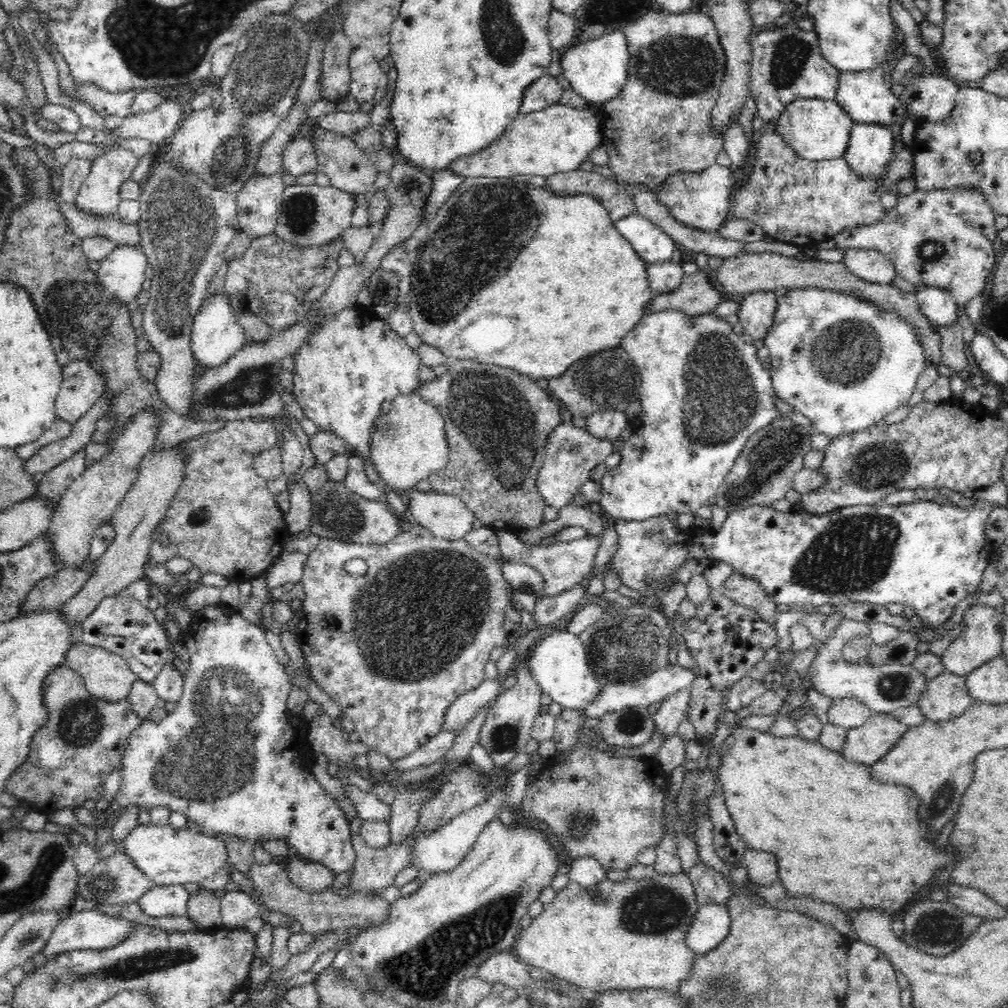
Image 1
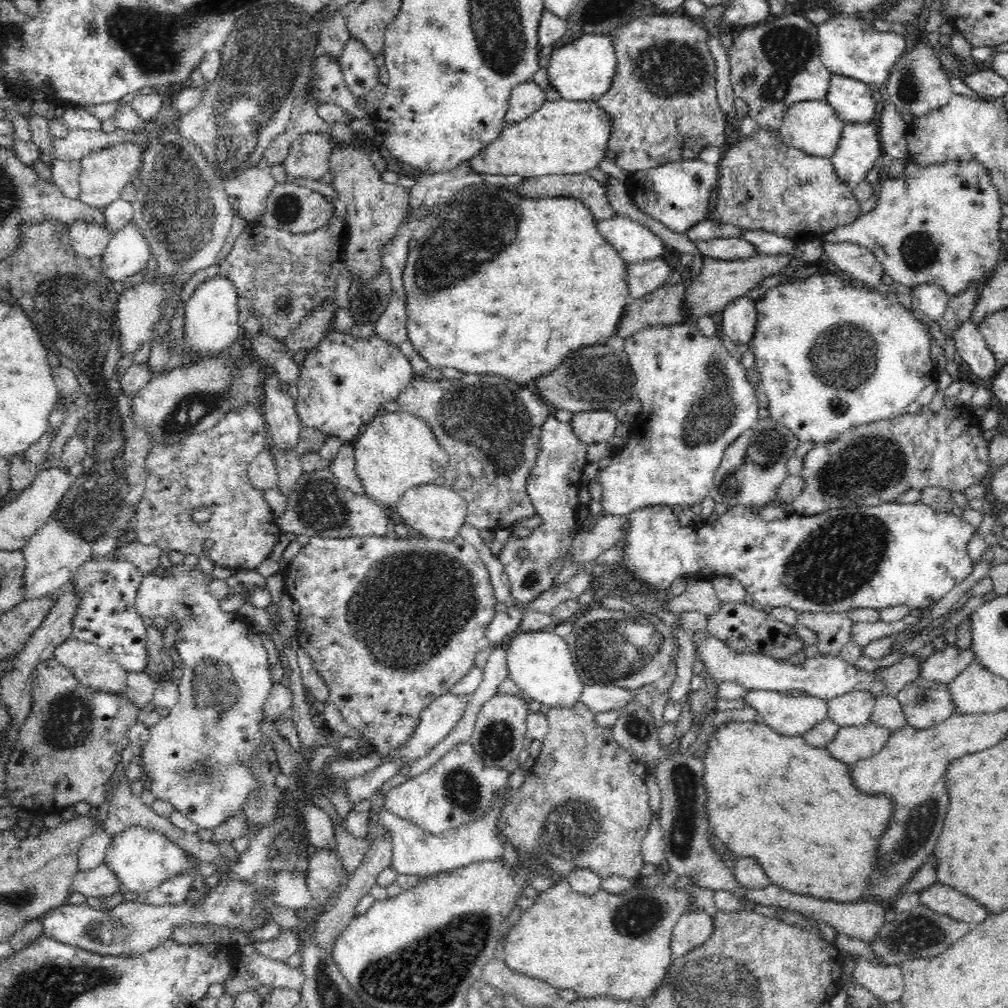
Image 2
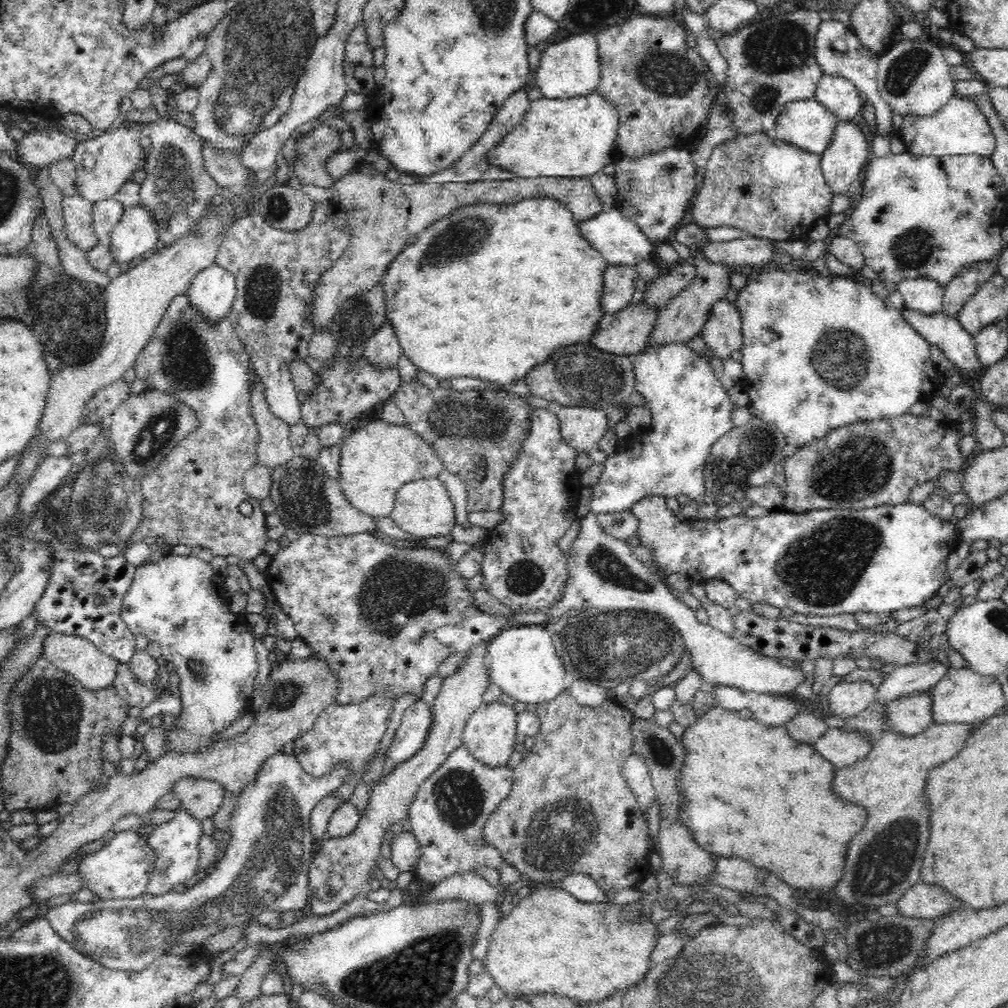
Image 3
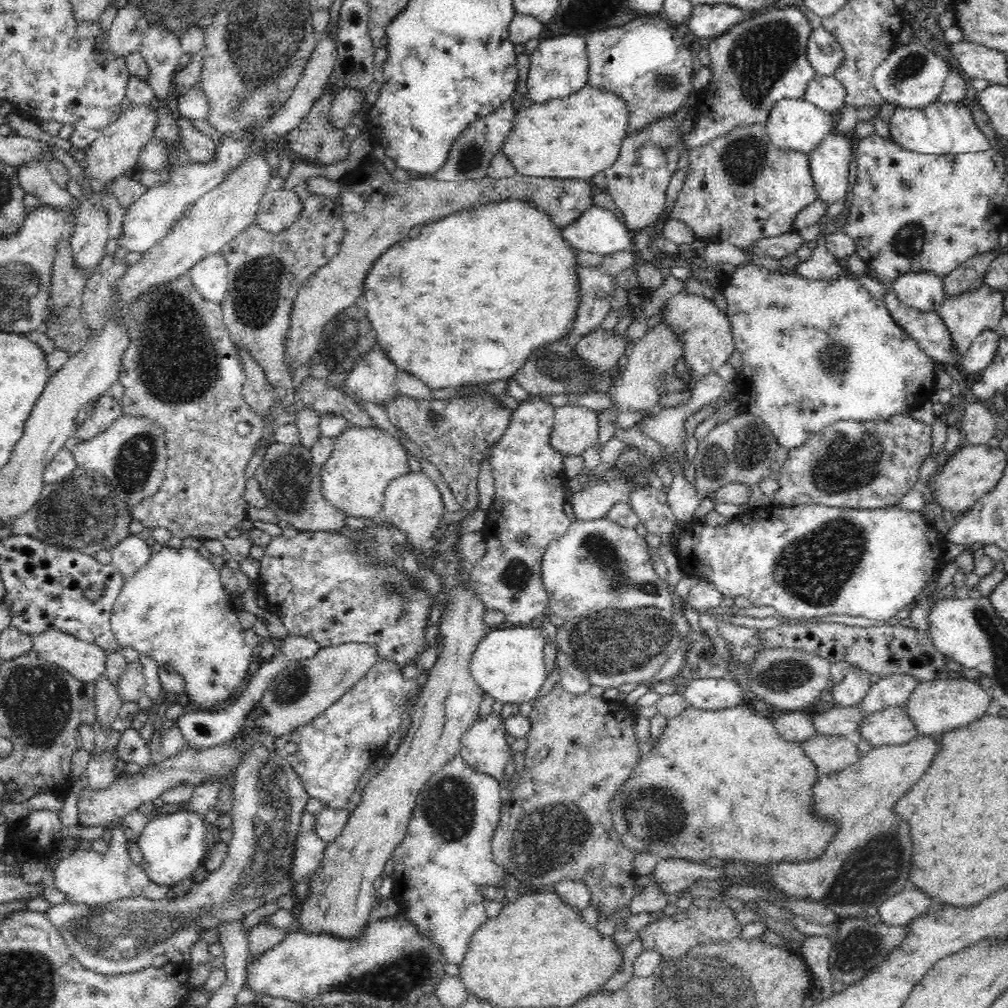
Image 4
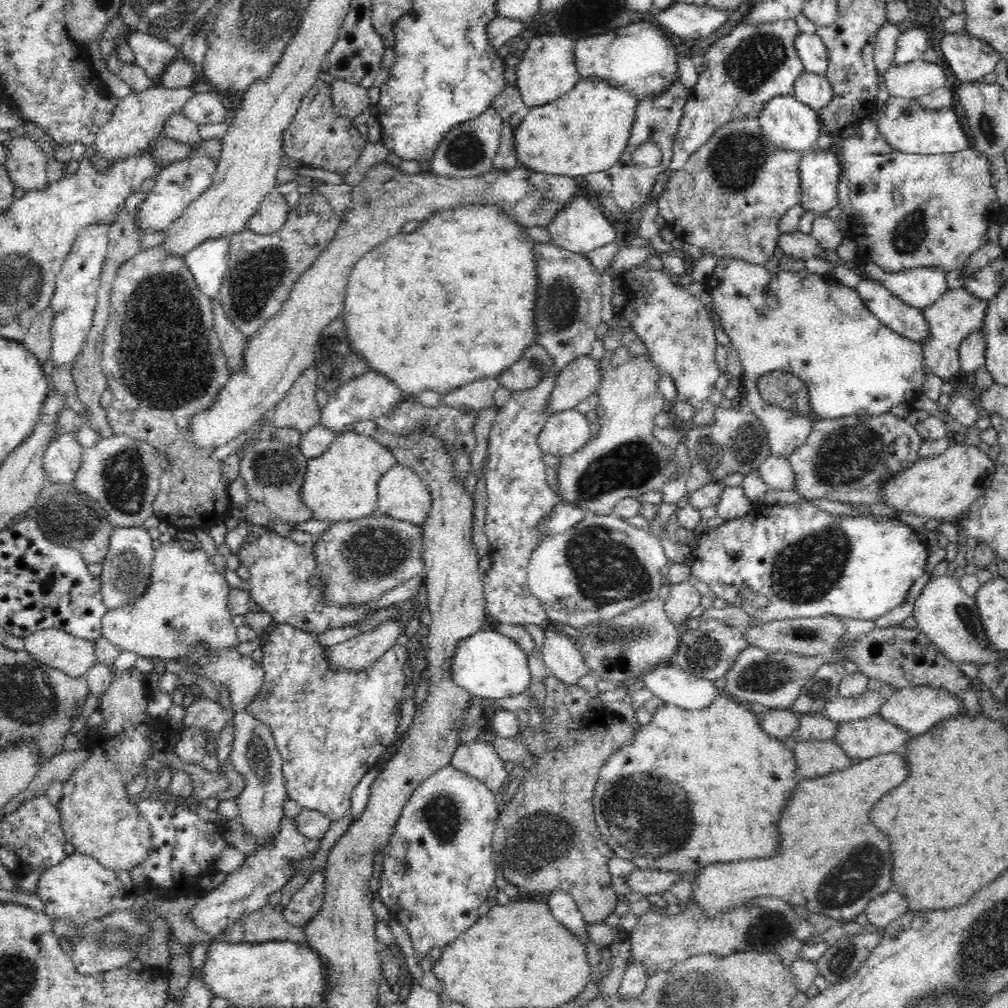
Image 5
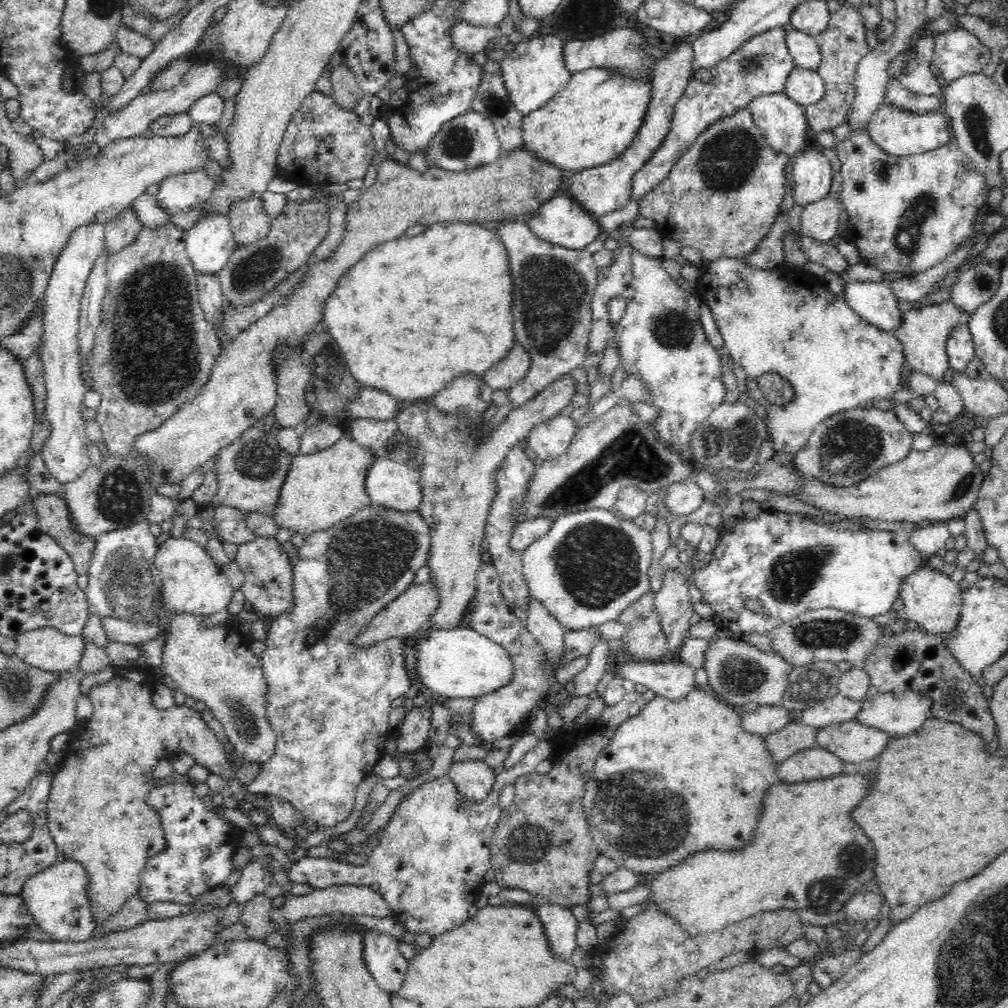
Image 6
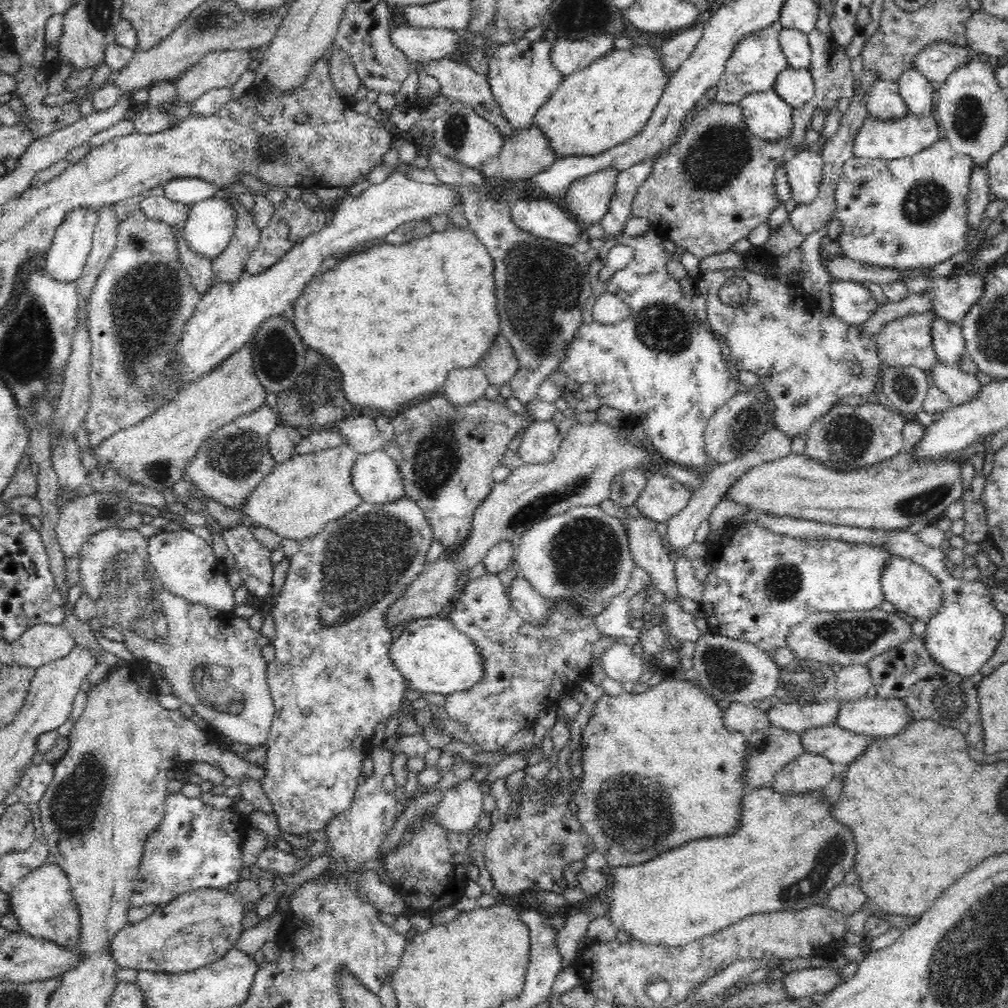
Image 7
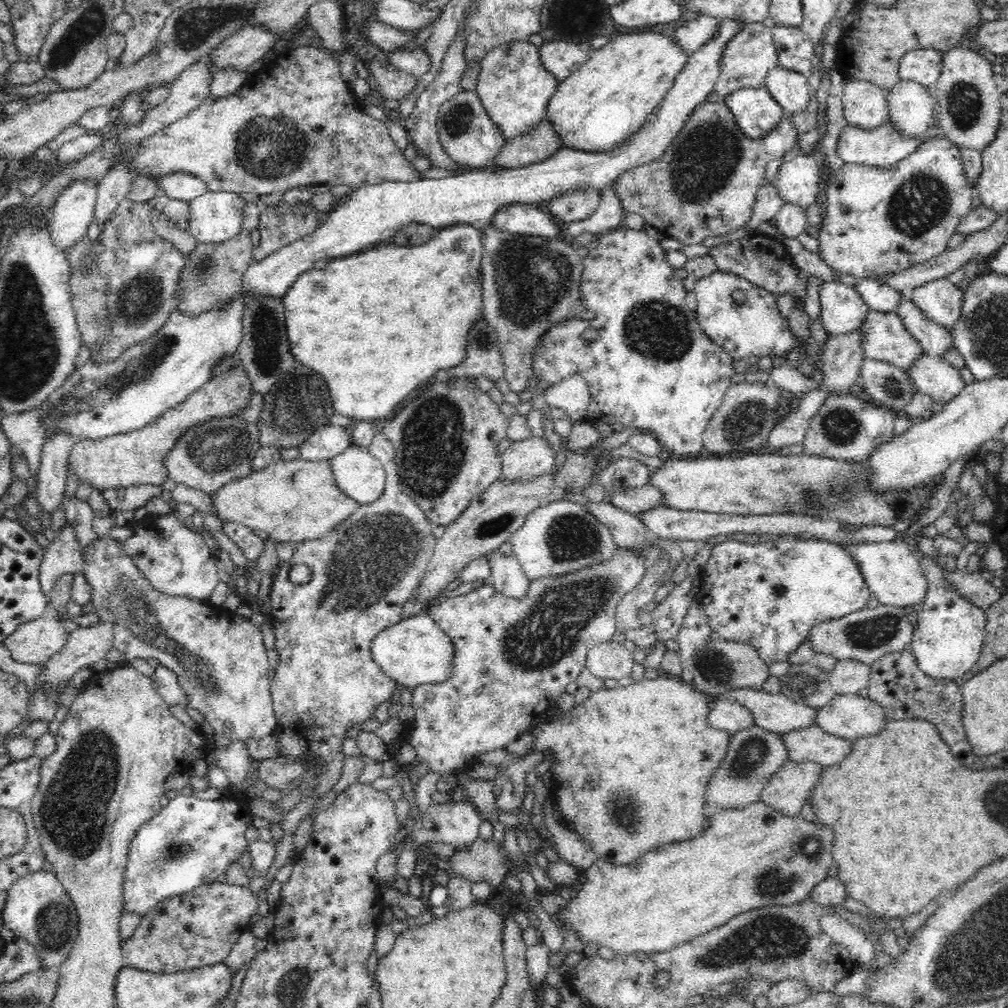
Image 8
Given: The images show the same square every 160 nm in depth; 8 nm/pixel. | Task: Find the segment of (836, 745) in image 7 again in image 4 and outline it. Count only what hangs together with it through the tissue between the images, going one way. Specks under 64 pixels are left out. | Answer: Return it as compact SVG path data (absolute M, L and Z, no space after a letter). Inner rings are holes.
M903 705L888 707L864 717L854 738L859 736L876 748L888 744L904 744L916 739L919 734Z

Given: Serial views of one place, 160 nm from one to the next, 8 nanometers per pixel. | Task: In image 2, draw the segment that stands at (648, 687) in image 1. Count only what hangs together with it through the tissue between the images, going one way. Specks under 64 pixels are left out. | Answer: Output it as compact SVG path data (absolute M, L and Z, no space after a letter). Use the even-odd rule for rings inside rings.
M584 685L581 701L594 713L619 711L625 704L635 700L633 689L610 685Z

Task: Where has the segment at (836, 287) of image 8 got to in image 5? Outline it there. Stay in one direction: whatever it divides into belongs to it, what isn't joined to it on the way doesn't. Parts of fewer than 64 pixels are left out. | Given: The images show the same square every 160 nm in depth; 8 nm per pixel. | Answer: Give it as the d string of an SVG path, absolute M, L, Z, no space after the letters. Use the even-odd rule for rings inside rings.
M861 279L855 290L864 301L864 305L872 310L872 314L882 322L882 325L902 337L918 342L930 337L930 328L920 309L906 305L880 281Z

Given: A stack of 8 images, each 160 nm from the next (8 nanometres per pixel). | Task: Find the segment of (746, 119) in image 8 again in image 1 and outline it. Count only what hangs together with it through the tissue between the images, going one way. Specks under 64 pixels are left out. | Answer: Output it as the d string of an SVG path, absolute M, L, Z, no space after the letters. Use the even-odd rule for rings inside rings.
M802 98L786 106L784 112L776 118L774 131L782 136L798 156L809 161L823 161L843 158L854 123L835 98Z

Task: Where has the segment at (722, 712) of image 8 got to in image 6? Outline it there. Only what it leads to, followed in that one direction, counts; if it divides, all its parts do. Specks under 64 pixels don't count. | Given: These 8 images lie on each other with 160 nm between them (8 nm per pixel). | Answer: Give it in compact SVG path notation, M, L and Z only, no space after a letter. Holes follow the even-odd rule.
M762 705L752 712L741 711L741 727L749 733L767 735L791 723L790 711L780 705Z

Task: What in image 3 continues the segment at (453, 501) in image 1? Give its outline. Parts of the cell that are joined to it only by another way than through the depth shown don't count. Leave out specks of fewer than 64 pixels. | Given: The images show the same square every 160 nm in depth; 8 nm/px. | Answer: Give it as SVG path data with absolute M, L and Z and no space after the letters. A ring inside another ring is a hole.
M438 477L421 478L400 486L396 491L395 505L389 517L404 532L421 539L446 536L452 532L452 528L457 522L455 504L452 502L444 483L440 482Z

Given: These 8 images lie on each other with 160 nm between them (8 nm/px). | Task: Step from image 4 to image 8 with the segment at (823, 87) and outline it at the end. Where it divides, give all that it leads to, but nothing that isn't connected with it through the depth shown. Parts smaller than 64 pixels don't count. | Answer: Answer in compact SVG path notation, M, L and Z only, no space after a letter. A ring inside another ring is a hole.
M780 65L771 68L763 82L768 93L783 108L785 114L806 111L811 88L807 74L798 74Z

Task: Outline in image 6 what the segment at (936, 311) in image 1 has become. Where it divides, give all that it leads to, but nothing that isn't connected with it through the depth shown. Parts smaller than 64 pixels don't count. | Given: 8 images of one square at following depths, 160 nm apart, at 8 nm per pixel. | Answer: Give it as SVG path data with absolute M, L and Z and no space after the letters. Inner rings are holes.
M966 241L936 266L924 272L916 273L915 277L912 275L904 276L892 281L890 286L896 299L898 301L917 302L929 294L934 294L938 290L937 282L966 261L966 256L970 254L971 248L970 241Z

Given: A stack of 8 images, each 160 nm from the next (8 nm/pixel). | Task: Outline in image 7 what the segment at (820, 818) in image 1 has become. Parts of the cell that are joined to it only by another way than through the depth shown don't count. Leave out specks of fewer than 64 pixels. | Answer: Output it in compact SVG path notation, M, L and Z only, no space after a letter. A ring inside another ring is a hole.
M671 674L664 675L660 683L639 694L622 691L618 696L610 696L604 692L594 704L593 713L580 736L577 759L582 765L582 779L573 785L577 819L583 826L584 833L594 840L595 851L606 857L609 866L637 865L686 842L734 834L740 828L742 817L740 800L748 792L748 787L742 781L747 747L745 737L745 733L728 730L724 726L722 708L696 682L676 680Z

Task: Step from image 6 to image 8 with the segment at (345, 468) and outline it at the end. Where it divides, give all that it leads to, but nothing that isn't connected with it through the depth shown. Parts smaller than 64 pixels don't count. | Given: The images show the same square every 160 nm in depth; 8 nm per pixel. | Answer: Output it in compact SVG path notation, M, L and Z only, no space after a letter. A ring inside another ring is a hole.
M300 458L280 459L270 466L250 473L247 477L232 479L211 495L212 513L222 523L237 522L274 539L276 542L299 543L324 538L344 519L359 508L359 502L346 496L335 483L329 459L310 462Z

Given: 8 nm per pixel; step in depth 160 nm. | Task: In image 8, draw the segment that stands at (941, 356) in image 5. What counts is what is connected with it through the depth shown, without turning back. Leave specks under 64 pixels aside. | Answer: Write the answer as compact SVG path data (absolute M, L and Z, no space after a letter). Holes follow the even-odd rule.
M870 310L861 326L864 355L907 370L924 355L920 343L906 331L894 312Z

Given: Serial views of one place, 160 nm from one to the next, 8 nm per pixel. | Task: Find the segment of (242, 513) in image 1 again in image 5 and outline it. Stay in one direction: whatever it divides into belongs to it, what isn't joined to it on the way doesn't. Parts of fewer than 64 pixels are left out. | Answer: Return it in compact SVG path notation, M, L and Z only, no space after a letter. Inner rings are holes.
M164 243L146 250L141 249L141 251L137 252L129 261L119 266L111 292L110 318L108 318L108 325L106 326L106 330L104 330L102 348L103 362L100 362L102 372L107 380L107 388L109 388L113 394L112 403L107 408L108 423L110 423L110 427L112 427L113 435L126 435L126 437L149 442L167 457L164 472L159 480L160 490L154 502L154 514L161 521L176 526L178 531L194 532L196 529L210 529L211 526L230 518L233 513L228 494L229 486L226 487L224 481L222 481L221 464L223 461L220 463L220 461L212 461L212 459L210 459L210 454L216 448L214 446L208 446L208 448L200 446L200 448L197 448L197 446L193 446L193 444L187 440L187 437L190 436L190 420L192 420L192 416L196 416L196 413L209 407L215 401L216 395L219 395L219 392L223 390L224 385L228 382L229 376L233 372L228 367L227 357L221 350L222 345L214 326L212 301L200 291L193 274L186 264L185 258L178 255L168 255Z

